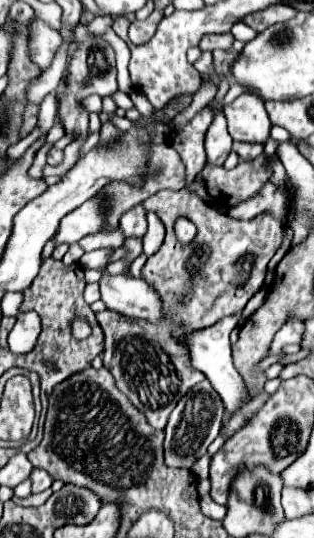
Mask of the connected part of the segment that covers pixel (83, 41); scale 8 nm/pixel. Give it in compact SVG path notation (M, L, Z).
M79 23L75 29L75 49L69 61L69 73L57 89L57 121L63 125L67 135L85 137L89 133L89 111L83 107L83 99L91 93L113 95L117 91L117 69L115 69L115 51L105 41L103 35L89 33L85 23Z

